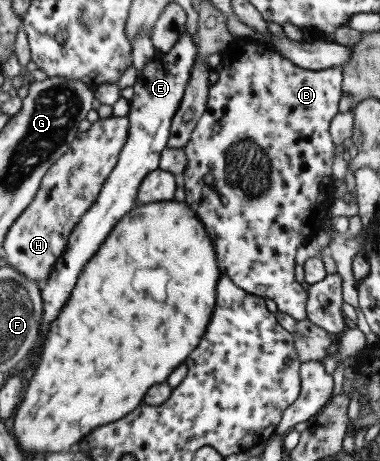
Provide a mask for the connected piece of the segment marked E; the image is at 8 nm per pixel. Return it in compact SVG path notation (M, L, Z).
M192 28L180 34L180 40L168 50L170 56L153 56L153 58L138 73L133 85L134 96L129 100L130 112L128 117L128 138L120 150L118 162L110 172L96 198L96 202L86 210L80 222L70 232L66 252L56 260L48 279L42 284L43 320L41 321L41 338L32 354L20 365L20 375L25 379L40 361L41 343L47 336L49 325L57 318L64 303L68 301L78 275L82 273L84 265L96 254L100 245L108 238L118 221L130 212L136 205L136 196L142 180L153 170L159 168L162 151L167 147L170 138L172 118L177 113L184 96L186 85L190 80L190 73L197 56L197 42L192 37Z

